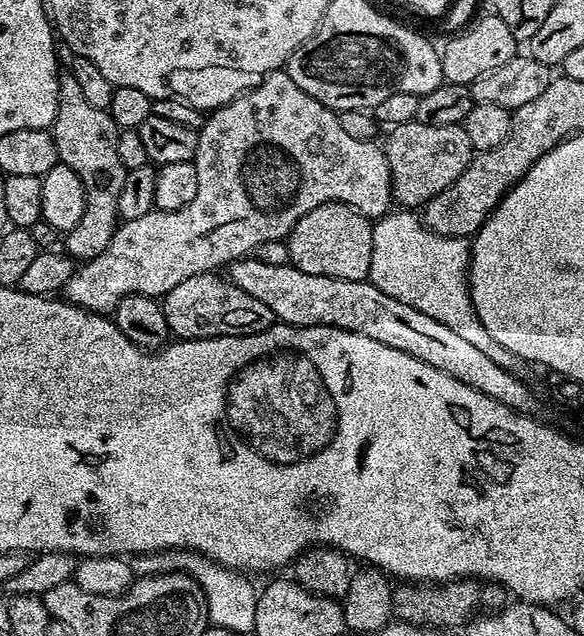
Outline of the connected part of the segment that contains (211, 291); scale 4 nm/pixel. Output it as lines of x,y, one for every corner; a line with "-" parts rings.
219,273
195,274
190,280
182,280
178,288
170,288
170,292
162,299
164,315
169,331
177,339
217,338
218,336
242,336
262,332
274,324
270,308
262,304
262,300
254,300
250,292
242,292
227,277

